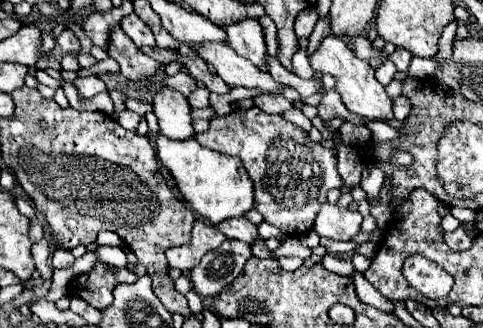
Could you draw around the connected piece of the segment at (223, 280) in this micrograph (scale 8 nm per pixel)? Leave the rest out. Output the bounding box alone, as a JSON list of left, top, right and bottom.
[191,239,251,297]

